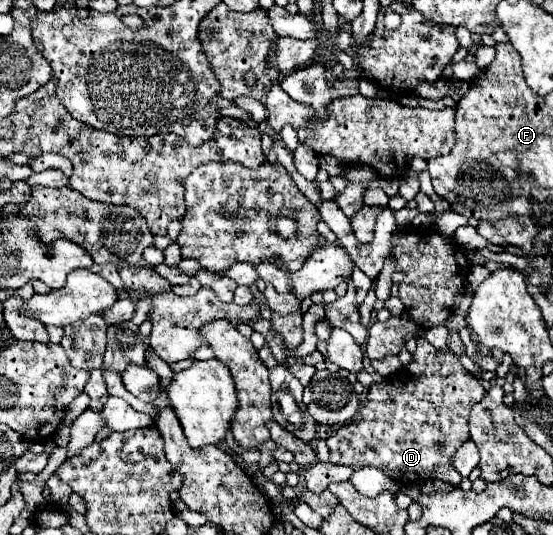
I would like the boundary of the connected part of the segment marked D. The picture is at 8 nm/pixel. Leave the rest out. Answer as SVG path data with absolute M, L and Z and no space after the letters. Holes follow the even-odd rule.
M419 338L417 350L421 350L421 362L413 360L409 366L403 366L389 380L385 380L381 384L373 384L369 388L367 404L363 404L363 408L359 412L359 418L355 418L353 422L349 422L329 434L327 446L331 448L331 462L349 466L353 470L365 468L365 466L381 468L387 476L391 476L399 484L441 478L441 480L451 482L453 486L459 486L461 476L453 468L451 458L457 452L457 448L469 438L469 426L467 426L469 410L473 404L477 404L485 396L483 378L471 376L463 368L457 354L453 354L449 350L439 352L425 338ZM437 442L441 442L445 446L443 454L437 454L433 450L433 444L437 444Z

